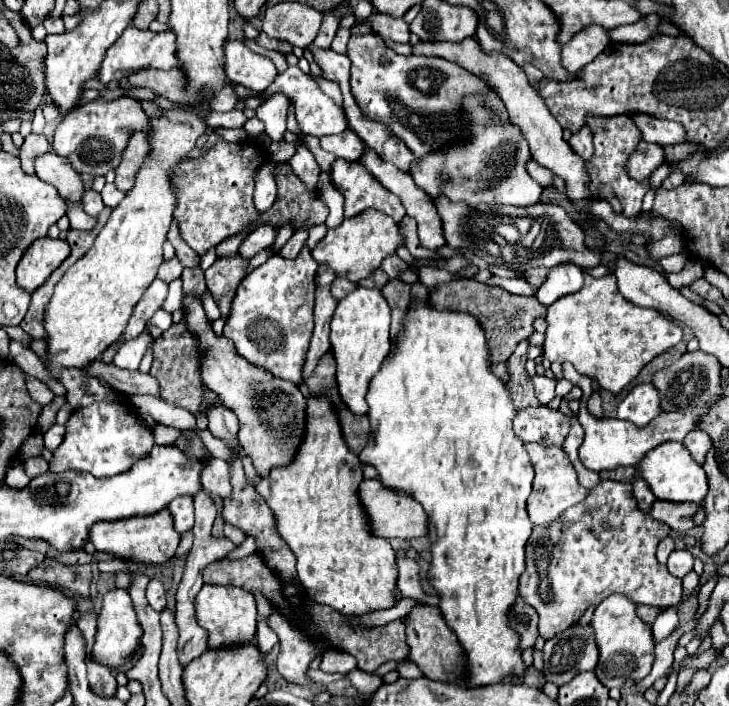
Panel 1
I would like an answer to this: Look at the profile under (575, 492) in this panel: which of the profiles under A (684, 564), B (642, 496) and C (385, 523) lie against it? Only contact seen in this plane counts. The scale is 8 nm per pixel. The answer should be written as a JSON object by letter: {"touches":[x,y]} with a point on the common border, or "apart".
{"A":"apart","B":"apart","C":"apart"}

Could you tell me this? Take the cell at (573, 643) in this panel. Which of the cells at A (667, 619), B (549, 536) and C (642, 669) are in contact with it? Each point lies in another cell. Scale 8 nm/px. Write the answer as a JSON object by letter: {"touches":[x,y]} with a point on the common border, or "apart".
{"A":"apart","B":{"touches":[562,631]},"C":{"touches":[596,645]}}

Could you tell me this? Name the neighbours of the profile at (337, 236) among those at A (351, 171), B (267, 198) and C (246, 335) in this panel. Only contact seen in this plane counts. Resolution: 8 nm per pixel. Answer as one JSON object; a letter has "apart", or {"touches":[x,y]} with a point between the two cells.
{"A":{"touches":[374,209]},"B":"apart","C":{"touches":[314,257]}}

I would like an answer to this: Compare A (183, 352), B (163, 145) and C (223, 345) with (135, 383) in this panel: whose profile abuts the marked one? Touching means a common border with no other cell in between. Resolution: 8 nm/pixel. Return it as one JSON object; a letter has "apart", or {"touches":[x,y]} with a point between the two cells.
{"A":{"touches":[158,382]},"B":{"touches":[90,364]},"C":"apart"}

